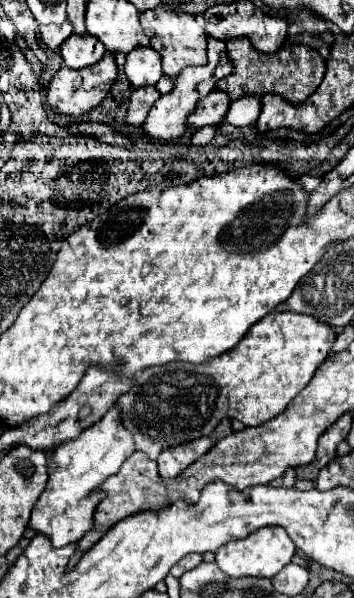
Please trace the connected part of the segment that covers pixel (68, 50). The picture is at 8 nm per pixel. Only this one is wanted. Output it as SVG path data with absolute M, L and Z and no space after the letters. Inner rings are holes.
M72 34L60 46L60 56L68 68L86 68L104 56L106 48L92 34Z

